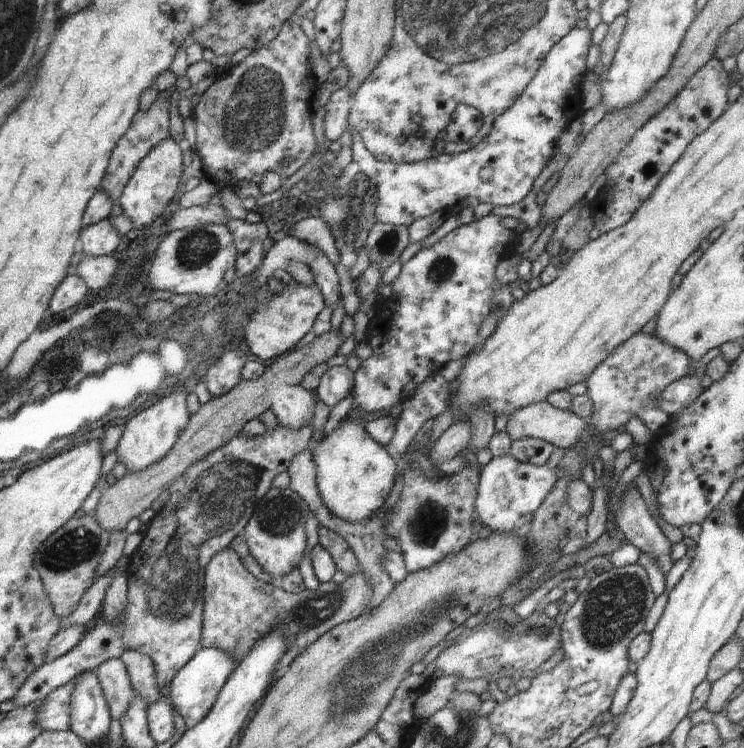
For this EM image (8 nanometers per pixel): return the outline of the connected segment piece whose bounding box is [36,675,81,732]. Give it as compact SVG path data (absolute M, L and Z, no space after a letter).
M76 675L70 682L53 690L42 701L36 720L43 732L69 730L71 694L80 678L80 675Z

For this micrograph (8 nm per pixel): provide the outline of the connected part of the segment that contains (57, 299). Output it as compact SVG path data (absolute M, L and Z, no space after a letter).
M66 275L51 298L49 310L55 317L70 314L88 294L91 294L89 288L78 275Z

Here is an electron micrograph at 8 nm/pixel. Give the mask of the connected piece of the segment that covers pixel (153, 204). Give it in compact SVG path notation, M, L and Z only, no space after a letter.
M172 138L164 139L155 146L136 167L132 178L123 188L118 200L123 213L132 221L133 228L142 230L149 227L155 218L162 216L171 200L181 192L182 187L182 148Z

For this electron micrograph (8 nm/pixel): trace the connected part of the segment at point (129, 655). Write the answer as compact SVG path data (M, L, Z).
M125 650L120 658L125 664L135 694L142 697L149 706L162 700L163 696L157 683L156 669L148 656L138 651Z

